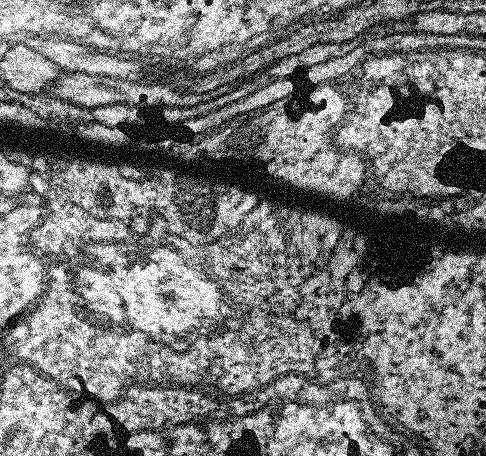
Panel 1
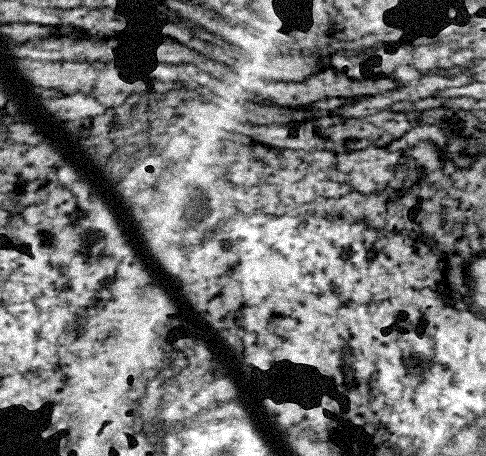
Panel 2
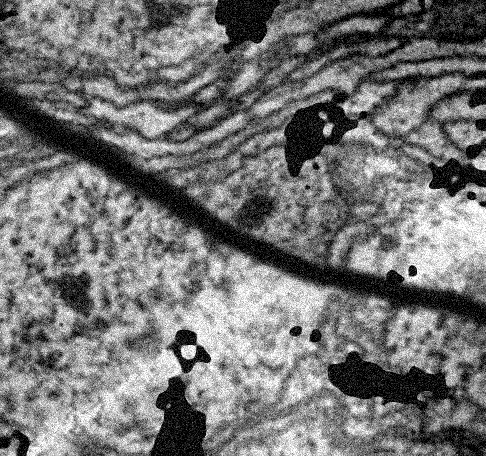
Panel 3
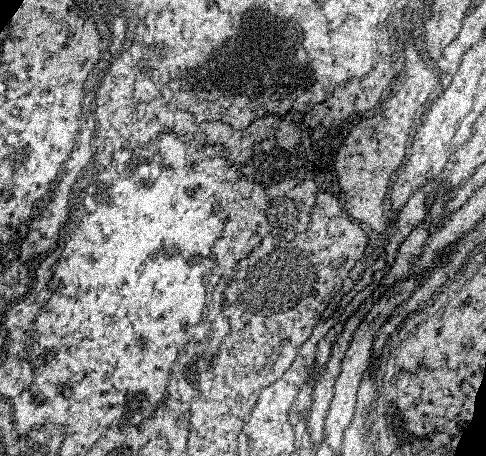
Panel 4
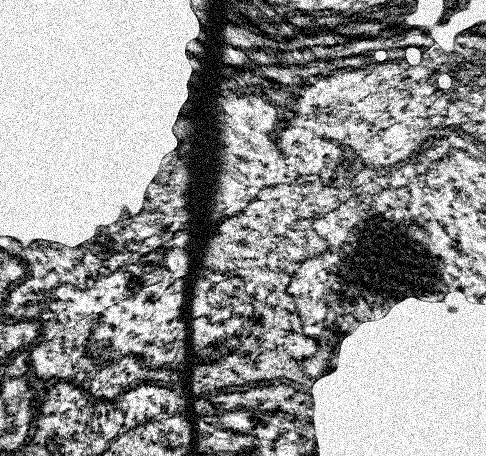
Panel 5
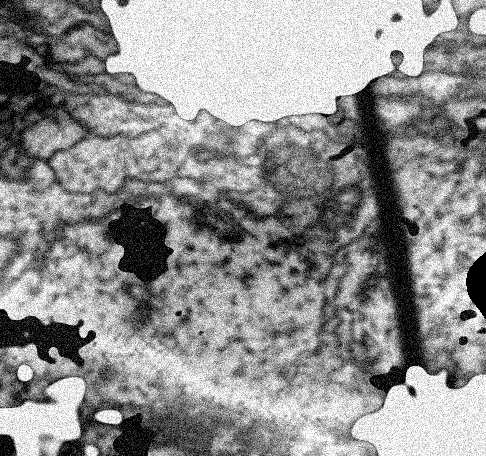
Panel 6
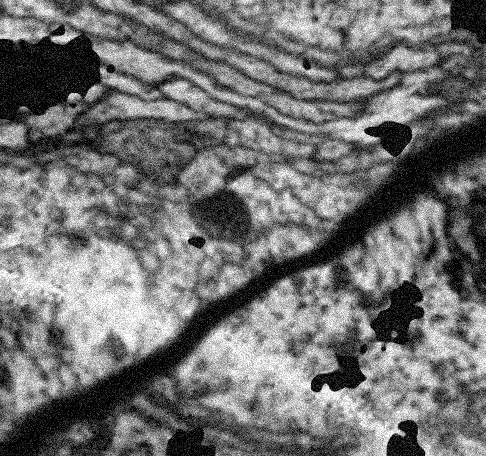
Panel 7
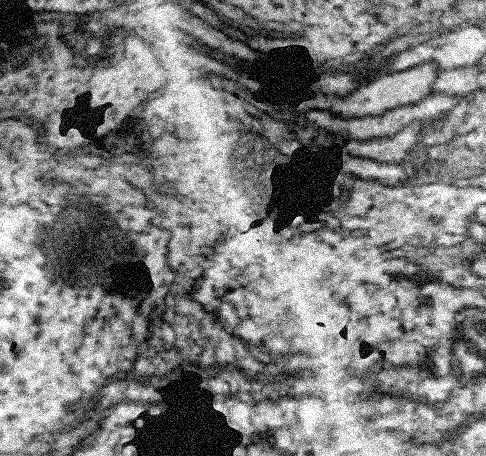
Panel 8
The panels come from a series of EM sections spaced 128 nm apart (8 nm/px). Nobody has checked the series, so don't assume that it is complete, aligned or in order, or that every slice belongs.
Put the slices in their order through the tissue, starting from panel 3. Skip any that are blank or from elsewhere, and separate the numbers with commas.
3, 7, 2, 6, 4, 8, 5, 1

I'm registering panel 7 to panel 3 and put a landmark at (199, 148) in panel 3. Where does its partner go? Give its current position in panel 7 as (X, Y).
(304, 126)

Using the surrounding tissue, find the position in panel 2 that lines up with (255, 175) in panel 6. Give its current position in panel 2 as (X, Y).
(207, 217)

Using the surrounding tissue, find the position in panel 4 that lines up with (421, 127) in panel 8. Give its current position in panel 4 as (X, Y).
(300, 450)

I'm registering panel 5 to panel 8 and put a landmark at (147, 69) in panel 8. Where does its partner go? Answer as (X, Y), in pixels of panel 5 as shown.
(280, 132)

